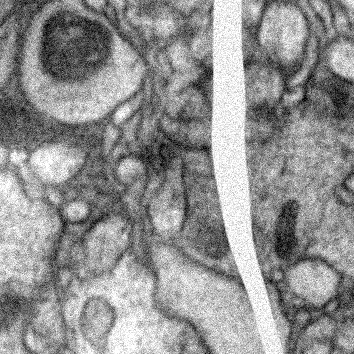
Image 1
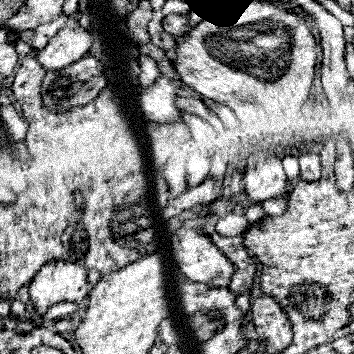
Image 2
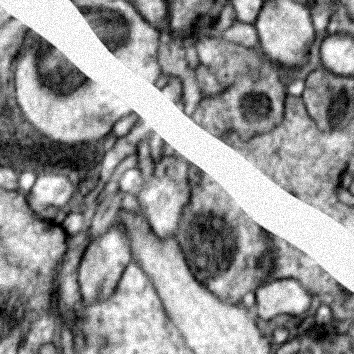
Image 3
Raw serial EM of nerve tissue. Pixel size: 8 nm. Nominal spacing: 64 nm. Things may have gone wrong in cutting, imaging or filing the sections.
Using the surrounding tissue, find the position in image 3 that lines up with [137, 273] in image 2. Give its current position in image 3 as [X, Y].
[210, 305]

